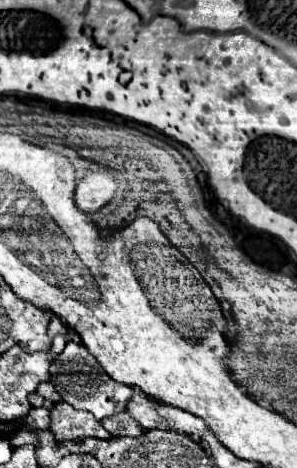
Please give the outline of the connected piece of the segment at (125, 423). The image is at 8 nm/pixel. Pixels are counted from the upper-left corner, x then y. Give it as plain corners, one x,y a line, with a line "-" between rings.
116,412
116,416
108,416
100,422
112,436
140,436
144,430
140,428
138,422
128,416
128,412

